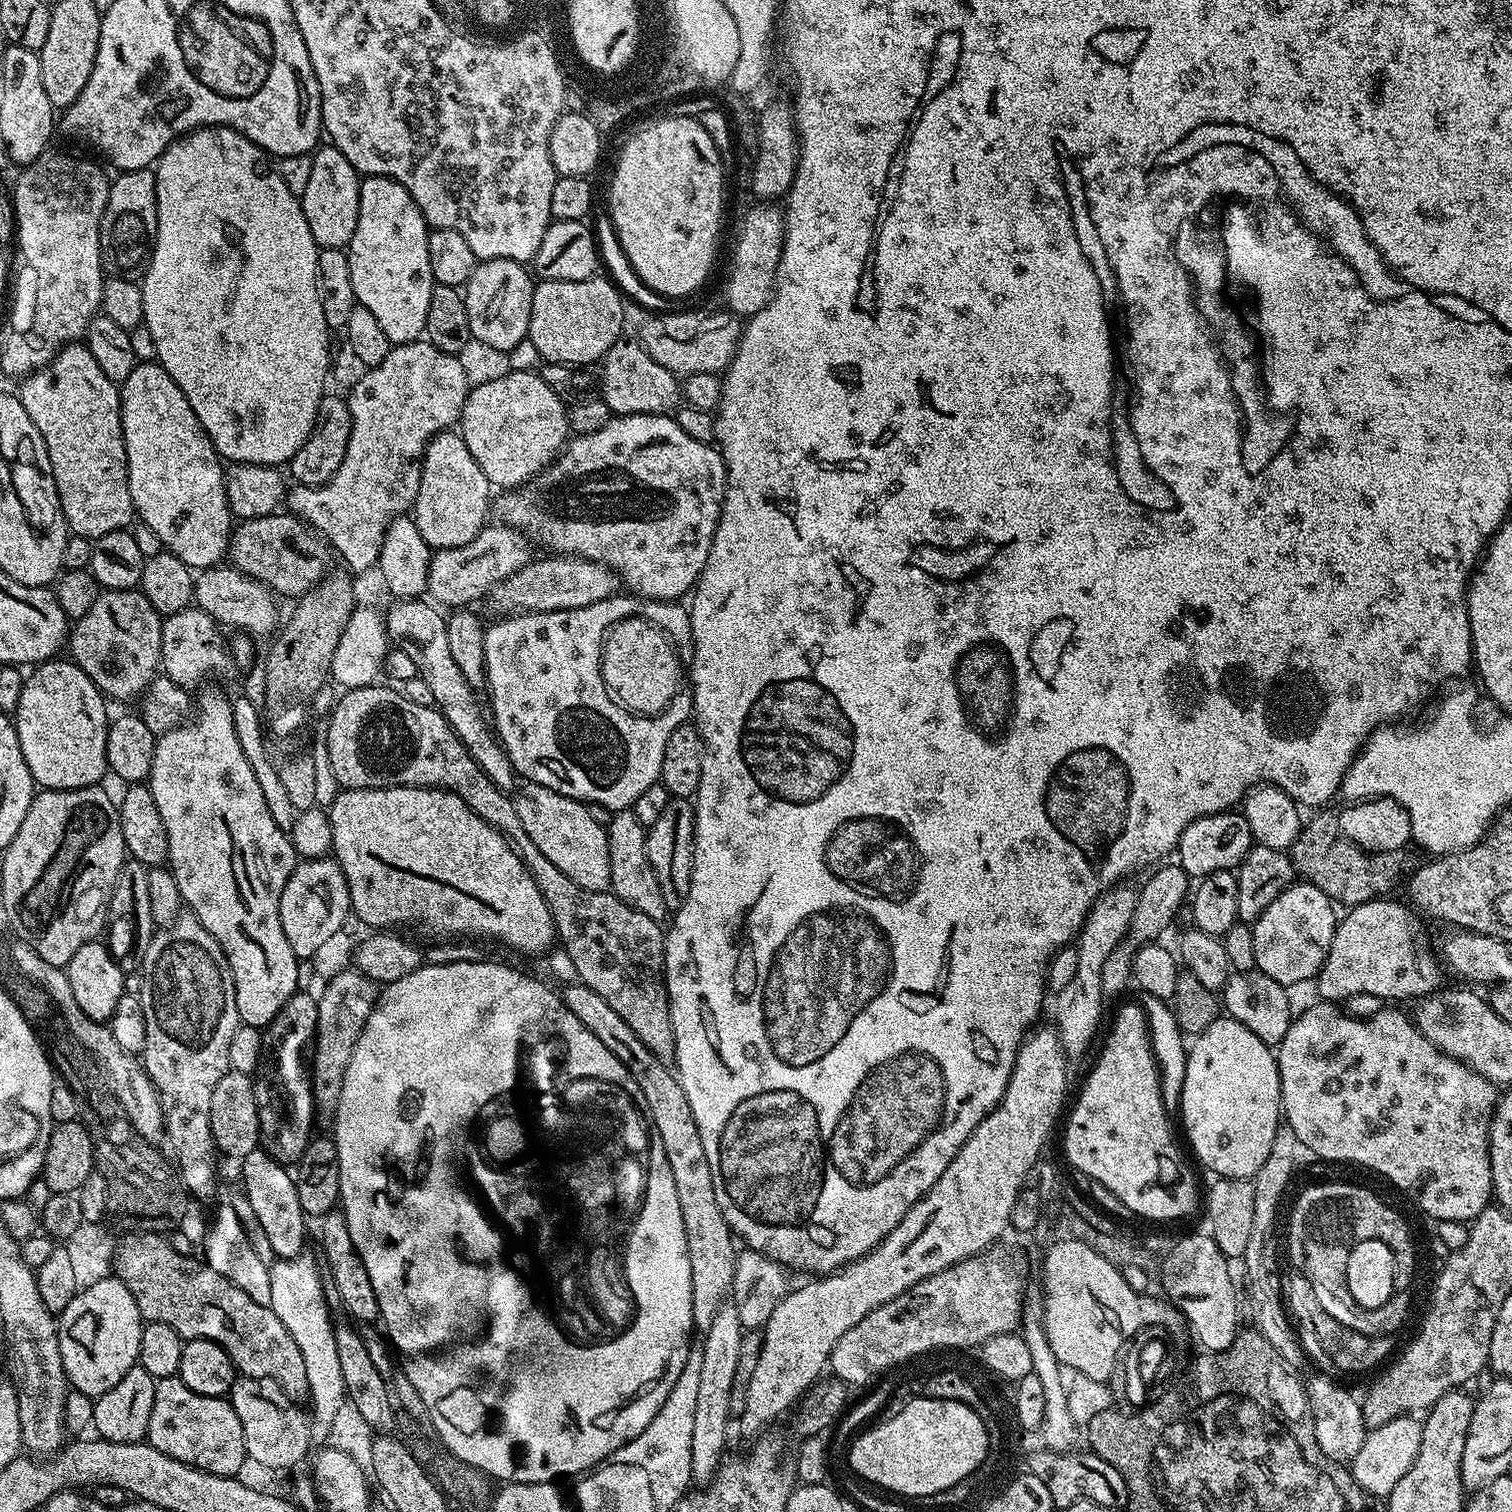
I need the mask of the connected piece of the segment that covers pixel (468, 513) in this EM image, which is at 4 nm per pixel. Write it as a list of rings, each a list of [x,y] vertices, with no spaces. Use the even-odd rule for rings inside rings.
[[[459,431],[439,432],[428,441],[424,448],[424,458],[420,461],[420,485],[416,503],[412,505],[410,515],[416,521],[418,534],[422,534],[429,548],[439,550],[466,546],[466,542],[474,542],[476,535],[486,527],[487,520],[484,519],[490,516],[490,501],[493,496],[493,485],[489,484],[486,474],[482,474],[482,466],[474,462],[474,454],[466,450],[466,442],[460,437]]]

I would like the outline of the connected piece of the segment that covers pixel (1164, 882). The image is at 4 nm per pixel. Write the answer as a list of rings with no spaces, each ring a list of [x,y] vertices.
[[[1179,866],[1173,868],[1157,867],[1152,877],[1144,884],[1144,889],[1139,889],[1136,897],[1136,906],[1132,915],[1132,925],[1128,927],[1128,935],[1106,958],[1106,963],[1102,966],[1102,990],[1105,997],[1112,998],[1119,992],[1124,992],[1130,988],[1132,980],[1132,959],[1136,956],[1136,950],[1142,944],[1146,944],[1157,939],[1156,936],[1164,927],[1171,925],[1176,917],[1176,912],[1186,904],[1190,896],[1190,878],[1185,874],[1184,869]]]

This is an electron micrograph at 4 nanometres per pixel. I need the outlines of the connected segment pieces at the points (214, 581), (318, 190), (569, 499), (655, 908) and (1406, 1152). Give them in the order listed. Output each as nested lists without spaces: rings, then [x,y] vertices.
[[[217,566],[214,568],[203,569],[194,580],[195,607],[202,609],[206,614],[210,614],[217,625],[223,626],[225,629],[227,629],[226,627],[236,628],[232,630],[235,630],[240,634],[247,634],[253,638],[264,636],[267,632],[272,634],[277,631],[278,620],[276,624],[275,599],[277,600],[277,597],[274,595],[272,589],[267,588],[264,584],[259,584],[254,578],[242,574],[231,566]]]
[[[331,146],[317,147],[311,153],[308,169],[310,182],[306,182],[306,190],[299,197],[299,201],[304,207],[306,222],[310,226],[310,234],[316,247],[347,249],[358,226],[362,177],[354,170],[354,166],[350,166],[350,162],[346,162],[346,154]]]
[[[650,412],[629,416],[616,414],[609,418],[601,428],[590,434],[573,435],[564,445],[560,455],[539,476],[529,480],[526,484],[521,484],[518,488],[501,491],[494,500],[494,516],[499,523],[523,532],[529,541],[537,545],[538,543],[545,544],[546,547],[552,548],[548,550],[556,554],[584,556],[588,560],[602,558],[602,564],[610,562],[611,569],[624,562],[636,562],[636,578],[650,578],[650,600],[676,602],[687,597],[695,589],[696,581],[700,579],[702,570],[706,566],[706,558],[710,554],[712,539],[720,521],[720,507],[724,504],[724,490],[727,486],[728,471],[724,465],[724,457],[720,455],[719,447],[698,442],[698,438],[690,438],[690,434],[686,434],[686,430],[682,430],[682,426],[678,426],[678,422],[671,415]]]
[[[631,810],[611,813],[607,821],[608,845],[610,846],[610,891],[626,906],[646,914],[646,918],[657,922],[669,915],[666,898],[662,894],[662,886],[658,886],[658,878],[654,874],[654,866],[650,866],[646,854],[646,826]]]
[[[1315,1002],[1304,1013],[1293,1019],[1290,1030],[1286,1030],[1286,1038],[1278,1045],[1276,1052],[1276,1065],[1280,1071],[1280,1103],[1282,1116],[1287,1127],[1292,1128],[1294,1134],[1307,1146],[1313,1157],[1321,1156],[1324,1160],[1341,1160],[1345,1166],[1352,1166],[1355,1160],[1370,1164],[1387,1172],[1396,1180],[1406,1186],[1421,1184],[1421,1194],[1424,1206],[1436,1216],[1447,1216],[1449,1220],[1462,1220],[1471,1222],[1489,1207],[1493,1199],[1492,1171],[1490,1170],[1490,1154],[1488,1153],[1488,1135],[1492,1130],[1492,1116],[1496,1112],[1498,1103],[1498,1088],[1491,1080],[1474,1071],[1470,1065],[1462,1060],[1456,1060],[1446,1054],[1430,1038],[1426,1038],[1415,1026],[1413,1017],[1399,1012],[1399,1007],[1384,1006],[1381,1012],[1359,1020],[1356,1016],[1347,1016],[1341,1005],[1336,1002]]]

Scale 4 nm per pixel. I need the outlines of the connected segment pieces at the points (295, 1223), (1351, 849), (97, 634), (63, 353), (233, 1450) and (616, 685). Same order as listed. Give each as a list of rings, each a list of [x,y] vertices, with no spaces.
[[[263,1150],[246,1154],[239,1164],[246,1198],[250,1200],[251,1209],[255,1211],[255,1217],[258,1218],[258,1223],[270,1242],[274,1256],[284,1260],[301,1255],[305,1249],[303,1246],[306,1217],[298,1202],[298,1190],[293,1173]]]
[[[1330,812],[1305,821],[1291,846],[1290,855],[1292,864],[1301,877],[1318,886],[1333,903],[1342,902],[1346,908],[1387,895],[1394,880],[1391,872],[1382,866],[1380,859],[1369,857],[1360,847],[1355,846],[1350,837],[1338,833],[1338,818]]]
[[[131,588],[104,590],[86,614],[71,625],[66,640],[73,664],[84,671],[105,697],[135,701],[158,675],[162,617],[143,592]]]
[[[73,342],[65,344],[63,348],[59,349],[55,357],[49,360],[44,367],[25,375],[22,383],[24,385],[18,389],[18,395],[22,406],[26,406],[26,414],[30,414],[30,422],[34,422],[34,426],[38,426],[38,434],[42,434],[42,438],[46,442],[46,450],[52,467],[52,477],[56,483],[56,493],[60,499],[60,509],[64,512],[64,520],[68,524],[69,533],[86,536],[93,541],[111,532],[127,529],[133,523],[134,509],[128,489],[128,467],[126,466],[126,448],[120,422],[120,390],[117,381],[106,378],[106,374],[102,374],[102,366],[98,366],[98,362],[94,362],[94,354],[90,354],[88,347],[83,343]]]
[[[179,1375],[157,1380],[154,1390],[154,1410],[150,1410],[150,1426],[146,1440],[158,1450],[162,1450],[162,1454],[166,1454],[178,1462],[186,1462],[191,1468],[197,1468],[210,1474],[235,1477],[239,1473],[236,1471],[246,1464],[242,1422],[238,1418],[238,1414],[234,1414],[231,1403],[218,1396],[194,1394],[194,1390],[190,1390],[190,1386],[186,1386],[180,1381]]]
[[[640,617],[620,620],[605,636],[600,672],[614,703],[637,715],[661,715],[679,691],[680,662],[669,637]]]

